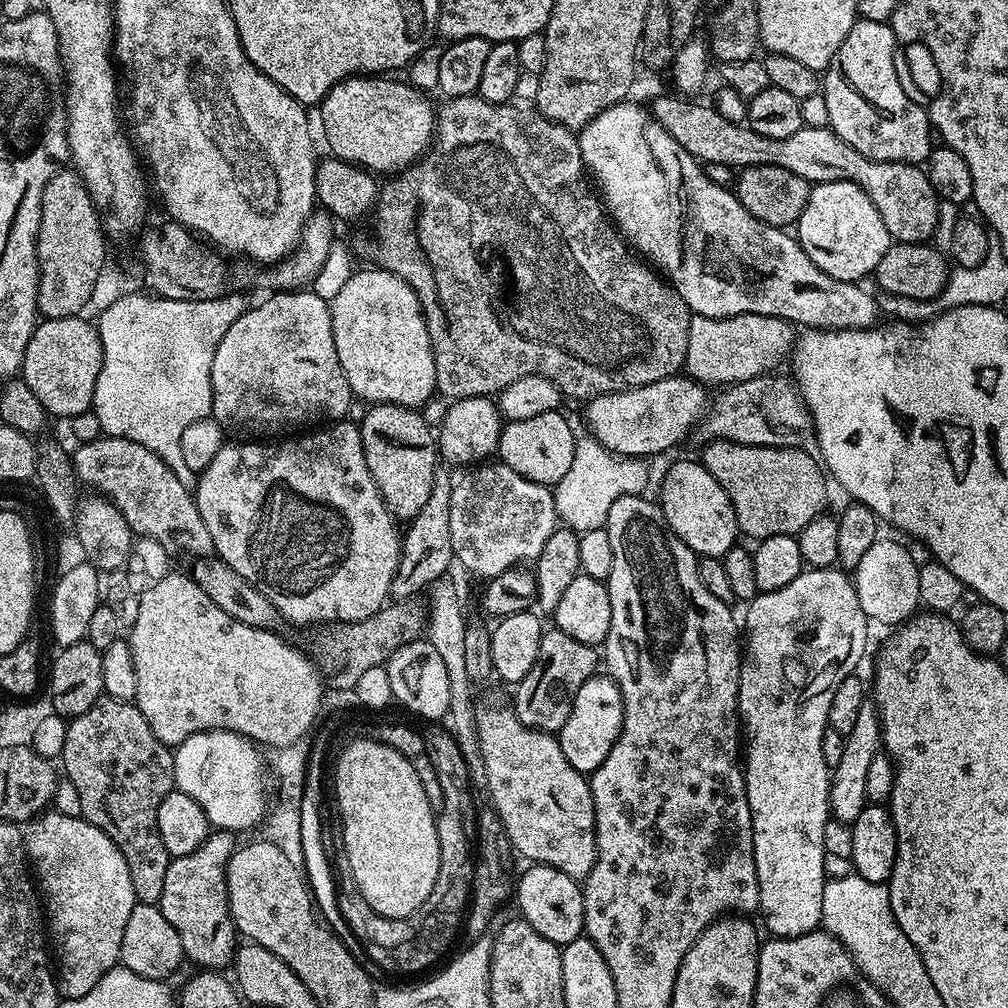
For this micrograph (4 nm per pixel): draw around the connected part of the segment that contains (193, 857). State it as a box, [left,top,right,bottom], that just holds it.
[158,830,238,970]

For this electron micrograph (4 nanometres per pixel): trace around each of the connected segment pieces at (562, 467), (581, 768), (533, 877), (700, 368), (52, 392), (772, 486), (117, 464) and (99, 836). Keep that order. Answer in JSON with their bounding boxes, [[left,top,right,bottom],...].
[[499,410,578,486],[558,674,623,774],[514,864,584,946],[684,313,796,386],[22,315,102,418],[703,440,828,542],[73,434,215,558],[26,811,138,1000]]

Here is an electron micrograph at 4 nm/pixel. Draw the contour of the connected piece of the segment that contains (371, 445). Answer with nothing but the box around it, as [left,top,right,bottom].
[358,404,438,521]

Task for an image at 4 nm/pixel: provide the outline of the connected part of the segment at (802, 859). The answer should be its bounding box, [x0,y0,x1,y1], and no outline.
[738,567,869,937]

